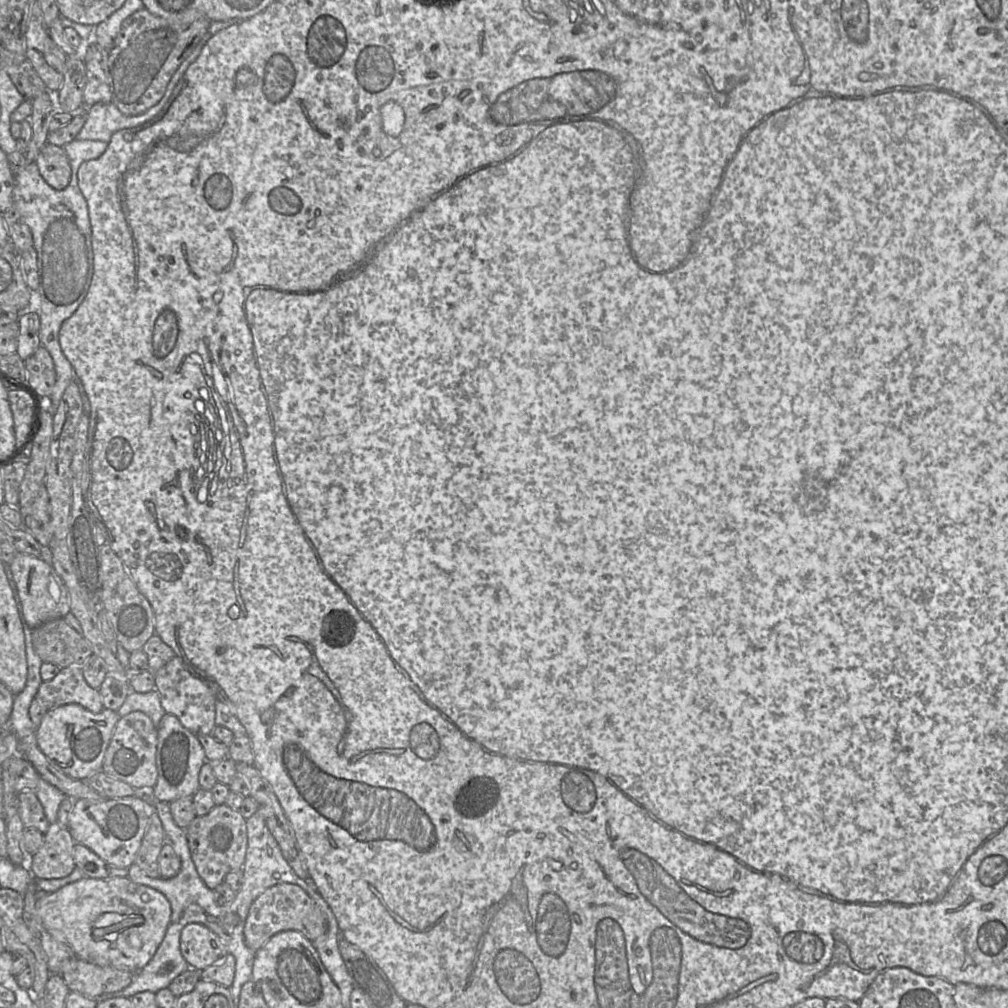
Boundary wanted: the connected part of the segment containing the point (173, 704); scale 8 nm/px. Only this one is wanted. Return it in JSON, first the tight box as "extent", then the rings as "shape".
{"extent":[155,656,219,735],"shape":[[[175,656],[155,673],[155,685],[166,714],[176,716],[186,729],[196,735],[211,734],[217,726],[216,703],[219,700],[211,687],[193,675],[180,657]]]}

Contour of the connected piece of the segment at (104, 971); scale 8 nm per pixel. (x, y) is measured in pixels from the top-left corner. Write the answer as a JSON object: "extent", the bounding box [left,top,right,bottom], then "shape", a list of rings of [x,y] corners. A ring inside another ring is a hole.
{"extent":[60,957,133,998],"shape":[[[78,957],[63,964],[60,976],[70,989],[89,998],[120,991],[133,980],[133,972],[110,966],[99,966]]]}

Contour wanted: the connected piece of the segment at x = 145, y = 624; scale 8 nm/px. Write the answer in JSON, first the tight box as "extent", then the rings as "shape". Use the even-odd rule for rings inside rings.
{"extent":[44,379,155,655],"shape":[[[76,379],[66,387],[53,416],[52,448],[44,479],[52,522],[52,540],[49,544],[53,553],[52,566],[68,590],[70,613],[79,622],[81,634],[90,643],[93,653],[99,654],[101,648],[110,647],[116,655],[115,648],[119,646],[131,653],[142,650],[149,638],[155,635],[155,615],[150,602],[139,591],[114,551],[111,531],[88,508],[86,492],[90,486],[90,453],[89,416],[84,409]]]}

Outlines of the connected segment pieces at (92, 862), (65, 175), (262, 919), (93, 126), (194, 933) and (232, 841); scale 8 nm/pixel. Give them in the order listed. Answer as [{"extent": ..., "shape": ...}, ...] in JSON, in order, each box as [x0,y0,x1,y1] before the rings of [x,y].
[{"extent":[73,843,128,879],"shape":[[[79,843],[74,845],[73,859],[76,867],[89,878],[110,879],[128,875],[128,868],[118,868],[105,862],[93,851]]]},{"extent":[33,144,72,190],"shape":[[[52,144],[45,145],[33,163],[52,188],[62,190],[70,183],[72,169],[63,147]]]},{"extent":[244,883,327,951],"shape":[[[281,883],[268,888],[252,903],[244,923],[244,941],[253,951],[260,949],[276,933],[295,930],[314,942],[327,929],[327,920],[314,900],[301,887]]]},{"extent":[77,98,167,143],"shape":[[[163,98],[157,105],[137,116],[123,114],[113,103],[96,103],[87,108],[87,117],[77,139],[108,143],[115,132],[141,126],[155,117],[166,102],[167,99]]]},{"extent":[180,923,228,972],"shape":[[[199,923],[187,924],[180,933],[180,952],[188,965],[198,972],[228,955],[220,938]]]},{"extent":[185,805,247,890],"shape":[[[216,805],[208,814],[197,816],[185,829],[191,860],[195,869],[211,890],[219,886],[227,874],[241,869],[247,851],[246,819],[226,805]]]}]

